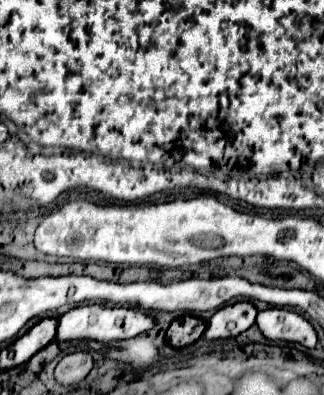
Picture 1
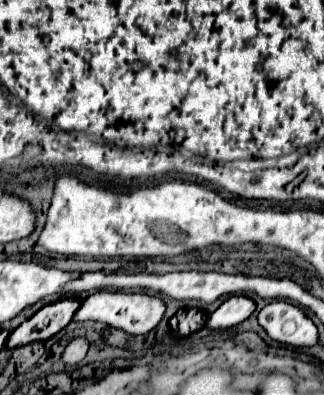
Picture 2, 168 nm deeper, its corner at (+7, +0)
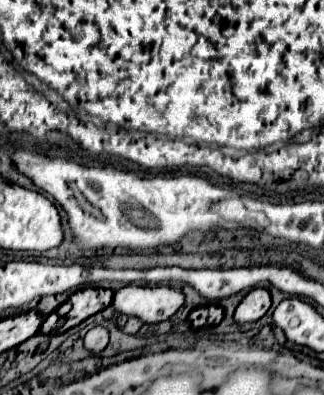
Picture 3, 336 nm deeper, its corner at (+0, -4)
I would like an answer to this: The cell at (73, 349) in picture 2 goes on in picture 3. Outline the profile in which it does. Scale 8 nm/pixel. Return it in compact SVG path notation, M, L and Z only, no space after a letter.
M95 326L85 336L85 348L91 352L101 352L109 342L109 332L105 326Z

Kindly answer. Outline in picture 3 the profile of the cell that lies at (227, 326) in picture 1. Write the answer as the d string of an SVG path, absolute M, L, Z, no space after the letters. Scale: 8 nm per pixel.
M267 288L251 290L235 310L235 322L255 322L271 308L271 294Z

